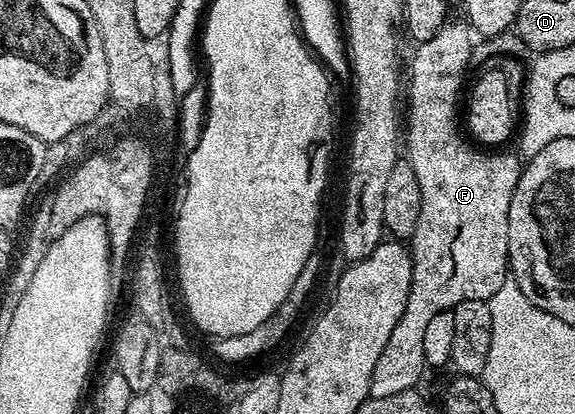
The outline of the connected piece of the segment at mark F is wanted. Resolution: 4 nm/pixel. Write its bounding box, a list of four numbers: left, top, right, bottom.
[369,20,520,398]

